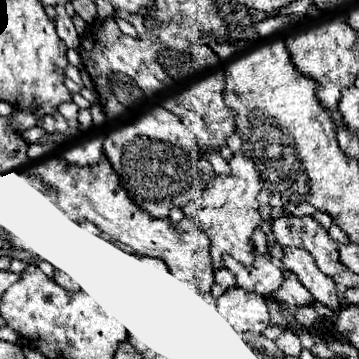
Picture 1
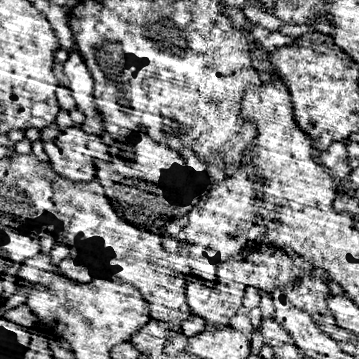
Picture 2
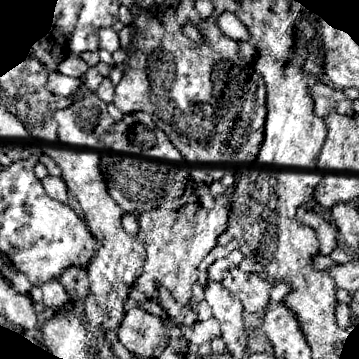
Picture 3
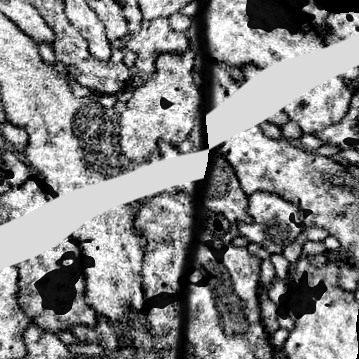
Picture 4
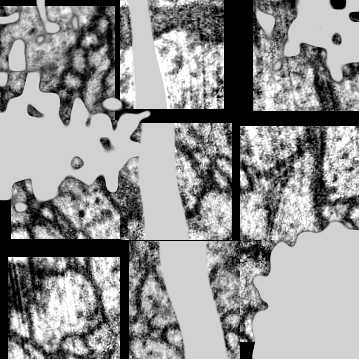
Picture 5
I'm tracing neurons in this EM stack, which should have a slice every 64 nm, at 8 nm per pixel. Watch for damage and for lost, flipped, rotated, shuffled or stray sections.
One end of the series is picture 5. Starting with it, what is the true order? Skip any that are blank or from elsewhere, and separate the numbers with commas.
5, 2, 4, 1, 3

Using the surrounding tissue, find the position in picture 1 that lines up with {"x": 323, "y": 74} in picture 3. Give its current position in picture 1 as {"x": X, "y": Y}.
{"x": 258, "y": 4}

